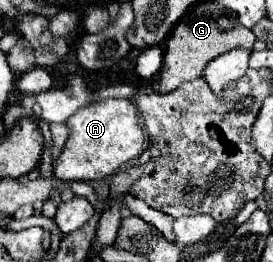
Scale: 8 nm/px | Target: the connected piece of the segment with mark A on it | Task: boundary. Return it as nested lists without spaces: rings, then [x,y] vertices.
[[[107,98],[79,108],[79,112],[75,112],[75,116],[67,120],[69,138],[59,158],[55,160],[55,176],[63,182],[91,182],[111,176],[119,166],[123,166],[131,158],[137,158],[143,152],[145,136],[137,120],[139,116],[135,104],[125,98]]]

